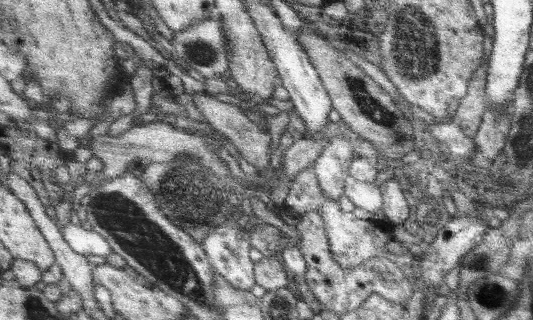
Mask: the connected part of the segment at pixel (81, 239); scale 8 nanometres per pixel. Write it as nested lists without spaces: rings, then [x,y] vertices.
[[[70,223],[62,227],[61,231],[69,247],[85,257],[88,255],[105,257],[113,252],[111,246],[97,232],[85,230],[81,225]]]

